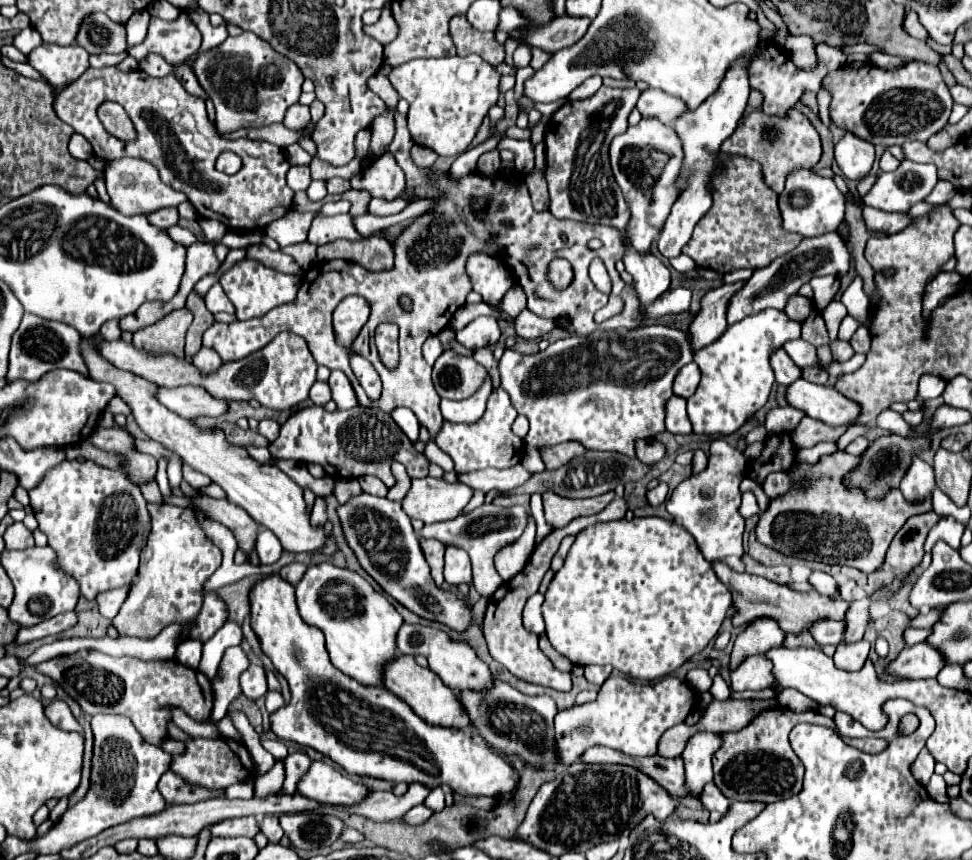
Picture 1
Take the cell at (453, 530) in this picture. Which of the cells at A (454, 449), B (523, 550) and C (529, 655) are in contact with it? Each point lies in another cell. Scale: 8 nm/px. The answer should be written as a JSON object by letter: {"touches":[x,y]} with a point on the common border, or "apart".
{"A":"apart","B":{"touches":[504,546]},"C":{"touches":[496,590]}}

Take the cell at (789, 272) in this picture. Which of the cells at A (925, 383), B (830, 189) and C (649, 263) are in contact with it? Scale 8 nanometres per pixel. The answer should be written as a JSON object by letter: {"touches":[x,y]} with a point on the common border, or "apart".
{"A":"apart","B":{"touches":[820,235]},"C":"apart"}

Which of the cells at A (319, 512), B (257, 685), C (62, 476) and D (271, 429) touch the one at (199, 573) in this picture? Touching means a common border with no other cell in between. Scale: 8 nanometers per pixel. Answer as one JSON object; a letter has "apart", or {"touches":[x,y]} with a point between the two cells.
{"A":"apart","B":"apart","C":{"touches":[145,543]},"D":"apart"}

